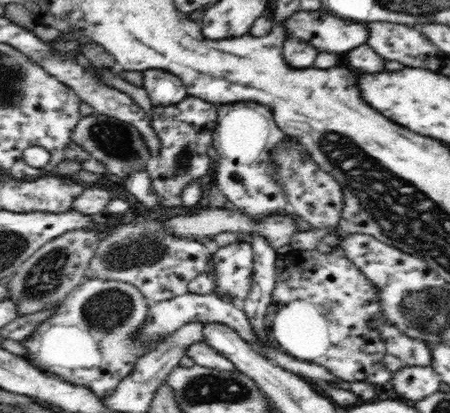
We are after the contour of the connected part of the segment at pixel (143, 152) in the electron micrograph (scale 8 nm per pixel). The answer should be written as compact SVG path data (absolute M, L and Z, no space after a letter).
M98 112L83 116L76 123L71 132L71 140L86 152L89 152L91 158L102 162L108 174L113 174L123 179L130 177L133 173L144 171L146 162L152 158L150 149L146 147L146 140L144 140L136 125L126 123L120 119L115 120Z

